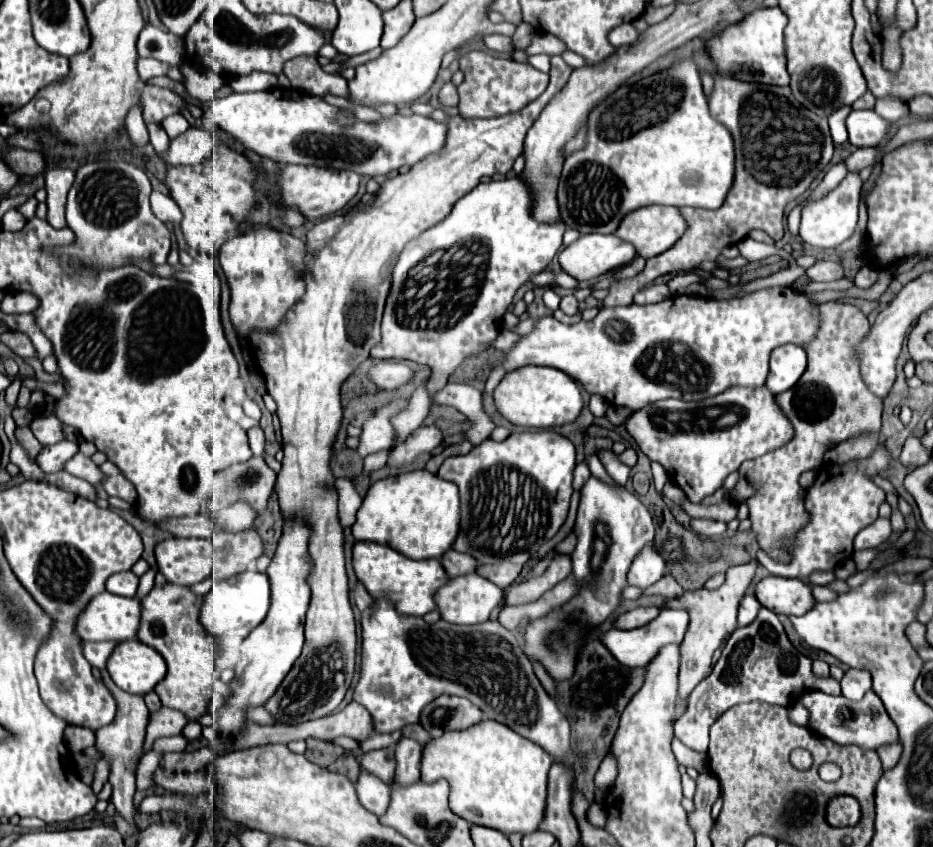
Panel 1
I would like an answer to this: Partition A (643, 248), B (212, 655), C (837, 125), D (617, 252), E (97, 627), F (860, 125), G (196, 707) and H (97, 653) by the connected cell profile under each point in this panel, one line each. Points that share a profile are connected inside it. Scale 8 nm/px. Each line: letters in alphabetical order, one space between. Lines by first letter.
A
B G
C
D
E
F
H

